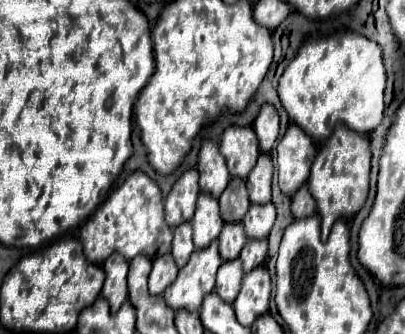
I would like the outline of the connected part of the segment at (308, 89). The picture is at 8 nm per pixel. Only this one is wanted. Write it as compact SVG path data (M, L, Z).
M354 33L308 41L290 61L278 83L278 97L290 121L298 125L316 143L326 143L338 125L368 135L384 117L386 69L378 43Z

